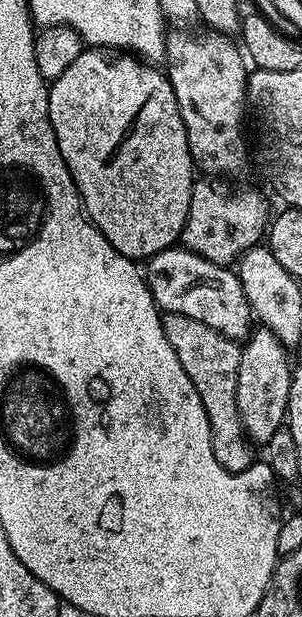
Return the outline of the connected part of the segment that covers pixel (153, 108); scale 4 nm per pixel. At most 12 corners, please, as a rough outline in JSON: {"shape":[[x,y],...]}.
{"shape":[[88,47],[48,85],[80,204],[123,257],[184,230],[168,82]]}

